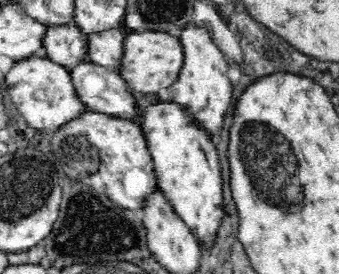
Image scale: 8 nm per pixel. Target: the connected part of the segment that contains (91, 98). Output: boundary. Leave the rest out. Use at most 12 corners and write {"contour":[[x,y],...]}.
{"contour":[[85,58],[71,66],[86,108],[127,119],[131,90],[116,70]]}

